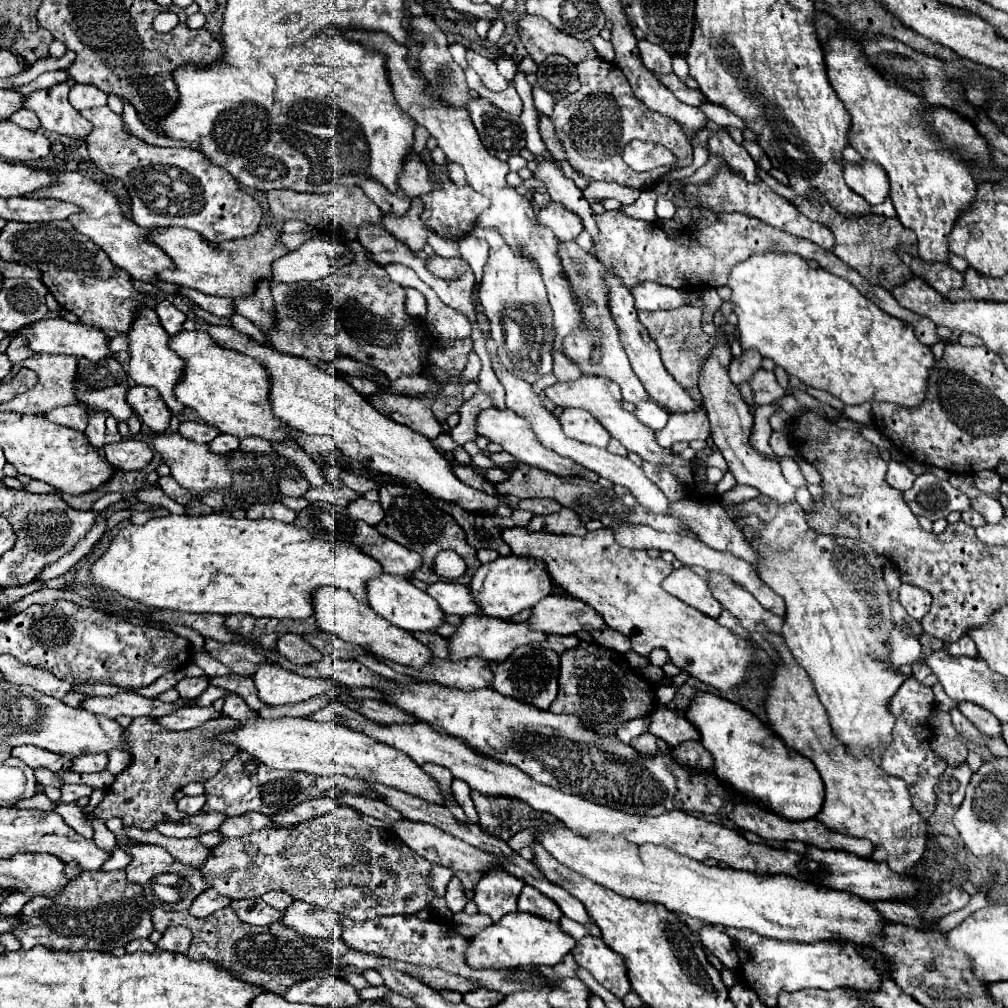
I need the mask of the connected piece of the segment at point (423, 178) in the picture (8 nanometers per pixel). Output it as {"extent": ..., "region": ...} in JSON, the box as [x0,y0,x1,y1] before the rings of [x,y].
{"extent":[398,150,432,198],"region":[[[414,150],[408,154],[408,160],[404,162],[404,172],[400,172],[400,184],[398,186],[410,198],[422,196],[422,194],[432,190],[432,184],[428,180],[428,168]]]}

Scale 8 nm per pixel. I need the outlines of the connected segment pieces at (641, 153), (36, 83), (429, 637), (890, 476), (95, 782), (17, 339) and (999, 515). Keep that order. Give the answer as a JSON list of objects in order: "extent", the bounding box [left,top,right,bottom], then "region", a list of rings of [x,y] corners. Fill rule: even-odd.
[{"extent":[622,140,676,172],"region":[[[640,140],[630,142],[624,148],[622,158],[636,172],[649,171],[653,168],[672,165],[676,162],[674,154],[664,146],[648,144],[648,142],[640,142]]]},{"extent":[12,70,69,96],"region":[[[65,70],[44,72],[31,83],[22,86],[14,86],[12,90],[16,90],[22,96],[28,95],[33,91],[46,89],[58,83],[66,82],[68,78],[69,75]]]},{"extent":[414,632,448,658],"region":[[[418,632],[418,634],[414,634],[414,638],[420,640],[420,642],[424,642],[432,650],[432,654],[436,658],[448,658],[448,640],[444,640],[440,634]]]},{"extent":[878,448,916,492],"region":[[[878,448],[878,452],[888,464],[886,482],[888,482],[892,488],[898,488],[898,490],[902,490],[902,492],[904,492],[904,490],[908,490],[908,488],[912,488],[914,478],[916,478],[916,476],[912,474],[912,470],[910,470],[906,464],[894,462],[887,450]]]},{"extent":[58,770,114,788],"region":[[[102,770],[98,774],[58,774],[64,782],[72,782],[72,784],[86,784],[90,788],[110,788],[114,782],[114,774],[110,774],[108,770]]]},{"extent":[6,334,34,364],"region":[[[18,334],[18,336],[14,336],[14,338],[12,338],[12,342],[10,342],[10,346],[8,346],[6,354],[8,354],[8,358],[10,358],[10,362],[12,362],[12,364],[18,364],[18,362],[22,362],[22,360],[30,358],[34,352],[28,348],[26,338],[24,338],[22,334]]]},{"extent":[960,486,1004,524],"region":[[[970,486],[968,488],[960,488],[970,500],[972,500],[972,508],[974,510],[978,510],[988,522],[992,522],[992,524],[996,524],[996,522],[1000,522],[1002,518],[1004,518],[1004,508],[1002,508],[1002,504],[996,500],[996,498],[992,498],[992,496],[986,496],[986,494],[978,494],[978,496],[970,496]]]}]

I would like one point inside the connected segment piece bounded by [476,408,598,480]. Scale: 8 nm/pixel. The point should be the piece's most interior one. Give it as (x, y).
(510, 431)

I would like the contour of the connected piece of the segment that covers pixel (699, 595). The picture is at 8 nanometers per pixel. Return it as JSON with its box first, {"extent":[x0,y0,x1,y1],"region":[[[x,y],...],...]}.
{"extent":[662,566,722,618],"region":[[[682,566],[678,570],[672,570],[666,576],[662,588],[668,594],[680,598],[682,602],[694,606],[696,610],[704,612],[706,616],[716,618],[722,612],[722,606],[720,606],[718,600],[712,598],[710,590],[708,590],[708,584],[700,576],[696,576],[690,568],[686,568],[686,566]]]}

